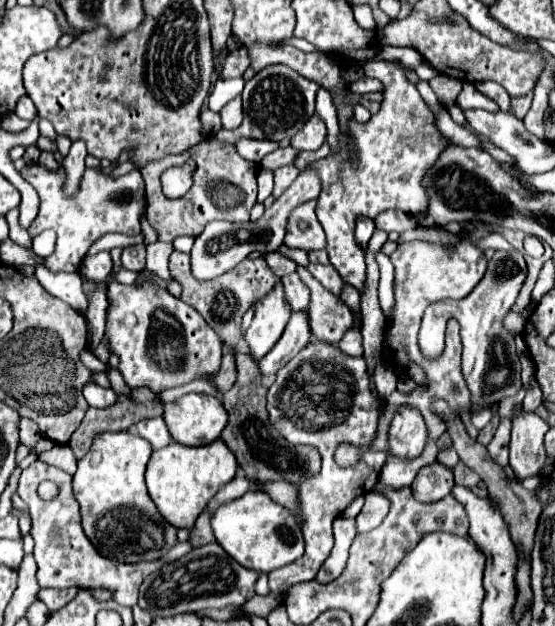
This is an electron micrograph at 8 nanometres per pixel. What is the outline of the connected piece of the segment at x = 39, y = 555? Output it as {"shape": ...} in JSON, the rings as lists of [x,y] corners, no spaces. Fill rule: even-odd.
{"shape":[[[40,460],[32,462],[28,468],[22,470],[20,486],[18,486],[20,498],[28,504],[30,516],[32,516],[32,538],[36,542],[34,546],[34,558],[38,564],[38,584],[40,588],[106,588],[112,592],[112,600],[122,606],[134,606],[138,600],[138,588],[142,580],[158,570],[162,566],[160,560],[156,562],[136,562],[136,564],[120,564],[108,558],[102,558],[86,534],[82,534],[80,526],[80,506],[72,494],[72,476],[64,470],[44,464]],[[50,480],[58,486],[58,494],[52,500],[42,500],[38,496],[38,484]]]}

